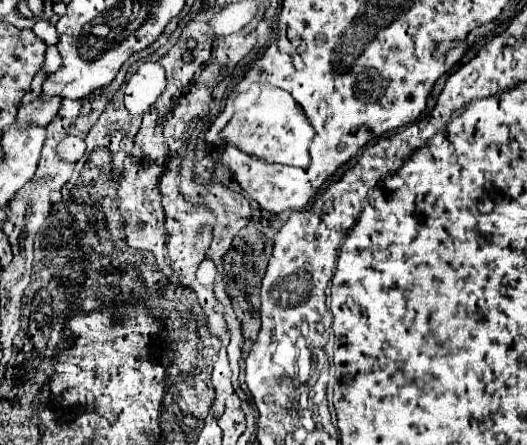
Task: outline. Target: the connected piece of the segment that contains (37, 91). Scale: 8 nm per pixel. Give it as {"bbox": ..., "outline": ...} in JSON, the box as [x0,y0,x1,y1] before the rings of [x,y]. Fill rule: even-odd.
{"bbox":[17,71,59,127],"outline":[[[41,71],[35,75],[35,81],[31,85],[31,95],[27,95],[27,99],[23,99],[23,107],[19,107],[19,115],[17,115],[17,123],[19,127],[27,127],[27,125],[47,125],[59,111],[59,97],[51,99],[51,101],[41,101],[41,85],[47,79],[47,75],[43,75]]]}

